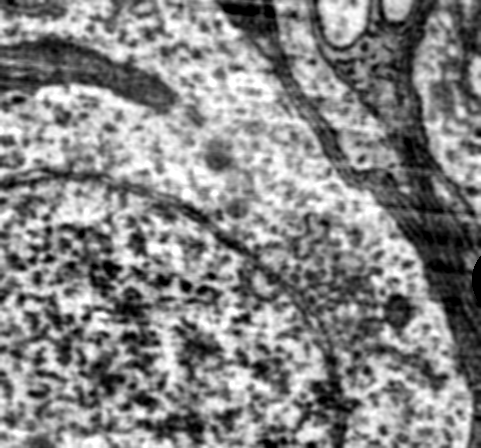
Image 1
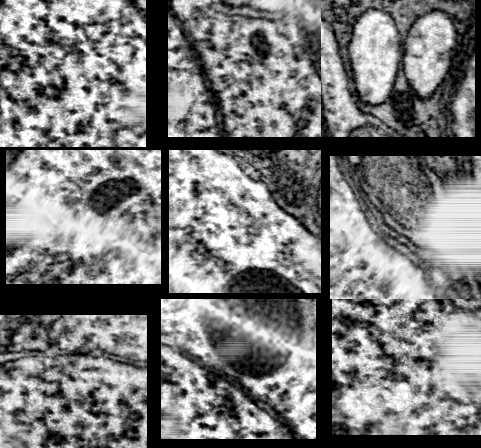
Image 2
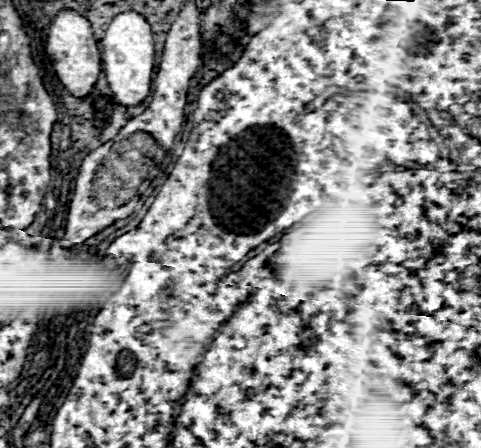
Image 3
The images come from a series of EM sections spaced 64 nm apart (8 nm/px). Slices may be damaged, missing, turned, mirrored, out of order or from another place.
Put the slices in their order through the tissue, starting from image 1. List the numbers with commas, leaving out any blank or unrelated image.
1, 3, 2

